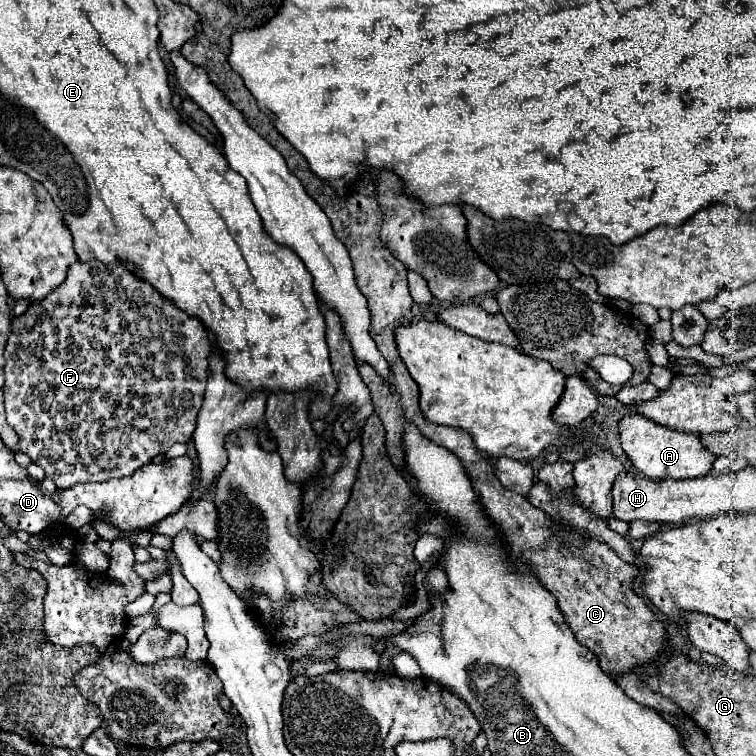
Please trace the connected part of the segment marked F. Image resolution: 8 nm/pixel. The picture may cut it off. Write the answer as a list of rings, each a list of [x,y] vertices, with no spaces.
[[[99,260],[91,262],[75,262],[67,270],[65,282],[55,288],[41,302],[29,304],[27,312],[13,320],[11,336],[5,348],[5,412],[7,422],[15,428],[21,444],[21,452],[25,452],[33,464],[45,470],[45,476],[55,482],[55,486],[71,488],[81,482],[103,482],[109,478],[131,476],[137,468],[149,464],[159,454],[165,454],[175,442],[187,444],[195,430],[195,418],[199,414],[199,406],[203,402],[203,390],[207,386],[207,356],[211,352],[211,342],[207,338],[207,328],[195,316],[179,310],[169,298],[163,298],[149,282],[139,280],[123,262],[103,264]]]

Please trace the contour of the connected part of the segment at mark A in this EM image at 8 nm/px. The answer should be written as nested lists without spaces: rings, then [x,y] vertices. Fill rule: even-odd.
[[[629,414],[619,422],[621,432],[621,446],[627,458],[647,476],[653,480],[663,478],[695,478],[705,476],[713,468],[715,454],[711,454],[699,440],[697,434],[685,434],[671,430],[667,426],[655,424],[639,414]]]

